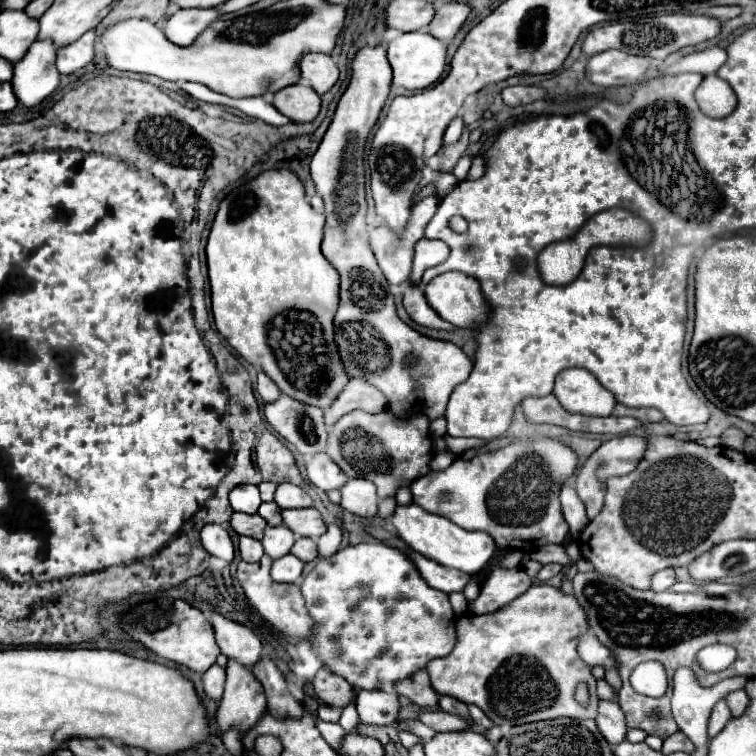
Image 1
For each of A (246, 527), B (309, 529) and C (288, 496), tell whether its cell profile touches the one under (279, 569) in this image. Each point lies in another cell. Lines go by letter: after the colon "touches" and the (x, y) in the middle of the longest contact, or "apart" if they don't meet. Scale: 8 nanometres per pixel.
A: apart
B: apart
C: apart

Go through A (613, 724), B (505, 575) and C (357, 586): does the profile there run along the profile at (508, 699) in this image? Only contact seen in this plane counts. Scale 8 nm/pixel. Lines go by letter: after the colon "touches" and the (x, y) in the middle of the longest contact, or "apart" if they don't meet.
A: touches (597, 708)
B: touches (504, 605)
C: touches (451, 650)

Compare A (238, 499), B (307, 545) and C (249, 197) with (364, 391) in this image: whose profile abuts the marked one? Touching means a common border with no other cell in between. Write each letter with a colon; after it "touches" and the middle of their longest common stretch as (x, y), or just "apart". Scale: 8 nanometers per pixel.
A: apart
B: apart
C: touches (339, 394)

